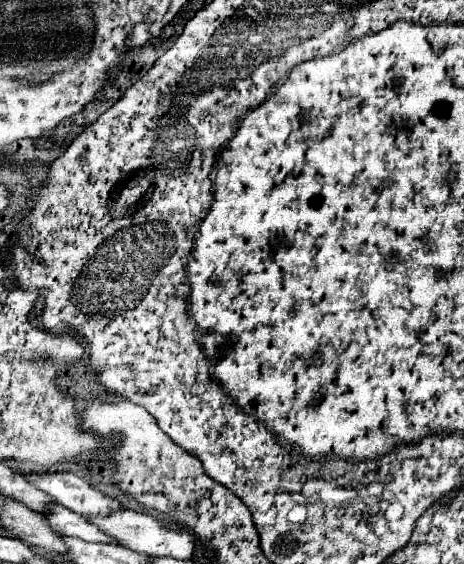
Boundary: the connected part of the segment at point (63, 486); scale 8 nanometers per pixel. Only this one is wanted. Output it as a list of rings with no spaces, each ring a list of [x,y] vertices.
[[[28,472],[22,474],[34,488],[52,496],[56,504],[62,504],[78,514],[108,514],[120,504],[96,488],[92,488],[84,478],[74,472]]]

